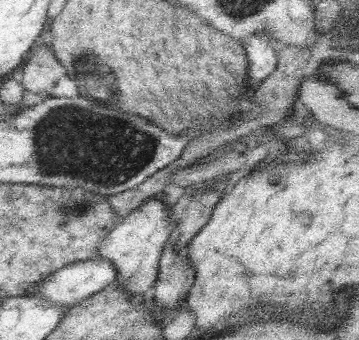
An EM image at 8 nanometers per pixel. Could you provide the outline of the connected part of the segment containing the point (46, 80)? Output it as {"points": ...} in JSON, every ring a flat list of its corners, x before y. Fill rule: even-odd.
{"points":[[40,47,28,62,23,64,19,80,26,90,40,94,49,91,66,74,67,69,55,56,52,48]]}

